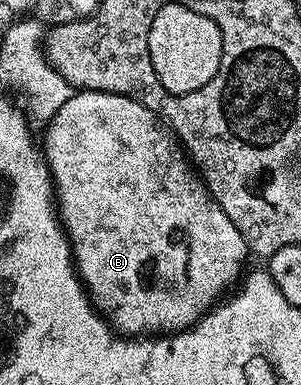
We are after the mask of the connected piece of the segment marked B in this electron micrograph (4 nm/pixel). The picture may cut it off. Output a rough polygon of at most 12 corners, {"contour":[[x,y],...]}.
{"contour":[[79,89],[46,124],[75,269],[166,337],[247,242],[171,128]]}

